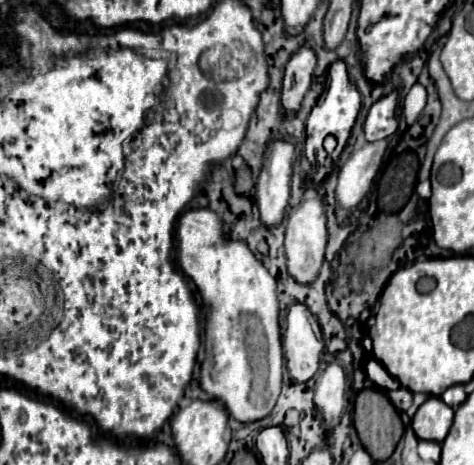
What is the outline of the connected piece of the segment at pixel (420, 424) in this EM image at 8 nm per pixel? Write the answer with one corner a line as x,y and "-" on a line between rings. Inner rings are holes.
428,397
412,419
412,429
418,439
442,443
454,423
454,409
440,397

